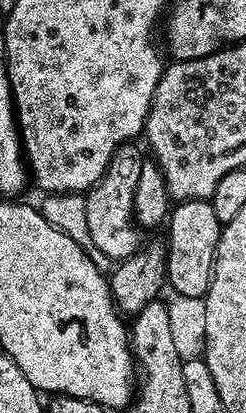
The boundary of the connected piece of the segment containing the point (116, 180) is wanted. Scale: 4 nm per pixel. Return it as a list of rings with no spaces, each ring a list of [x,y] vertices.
[[[134,143],[121,145],[112,155],[102,178],[85,194],[88,232],[92,234],[96,247],[100,247],[100,251],[104,251],[104,255],[108,255],[114,263],[132,256],[144,241],[134,220],[136,183],[140,183],[140,167],[144,160],[144,153],[136,146]]]

